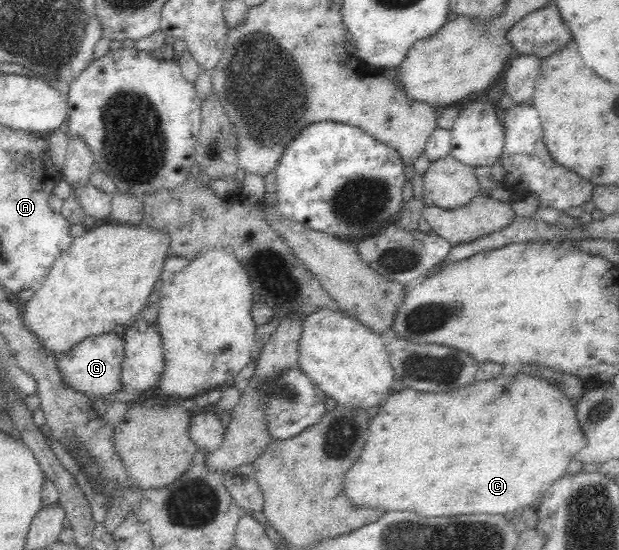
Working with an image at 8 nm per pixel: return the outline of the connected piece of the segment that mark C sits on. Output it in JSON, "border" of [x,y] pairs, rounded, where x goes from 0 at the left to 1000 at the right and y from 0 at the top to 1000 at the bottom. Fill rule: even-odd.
{"border":[[[809,680],[800,691],[777,693],[758,705],[748,705],[738,720],[729,727],[729,713],[696,715],[670,713],[670,707],[654,704],[643,713],[632,713],[624,724],[625,731],[616,738],[616,745],[606,753],[599,775],[596,775],[596,796],[586,815],[586,825],[580,836],[556,862],[554,896],[569,913],[569,920],[580,924],[619,924],[625,931],[632,927],[658,927],[670,931],[687,942],[700,938],[742,938],[742,935],[800,935],[819,936],[835,924],[855,924],[861,920],[880,891],[914,862],[914,853],[927,849],[927,825],[934,824],[948,807],[942,795],[932,758],[929,758],[929,735],[922,733],[910,711],[877,685],[861,685],[848,680],[835,680],[829,687]]]}

